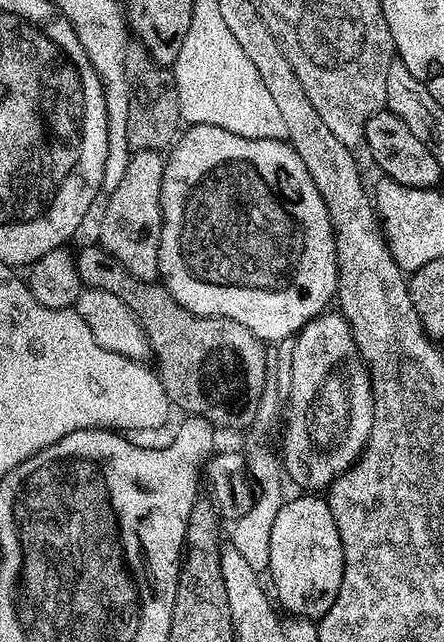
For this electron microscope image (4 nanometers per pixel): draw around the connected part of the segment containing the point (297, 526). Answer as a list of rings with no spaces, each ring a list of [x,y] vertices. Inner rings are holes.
[[[296,495],[300,496],[280,504],[274,526],[270,526],[270,562],[266,572],[272,575],[275,599],[285,613],[293,612],[291,615],[296,618],[319,618],[334,606],[334,598],[342,586],[342,538],[338,538],[334,514],[330,514],[323,495]]]

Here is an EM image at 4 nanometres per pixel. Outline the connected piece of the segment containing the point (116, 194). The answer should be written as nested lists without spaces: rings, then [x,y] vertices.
[[[133,151],[131,155],[120,181],[113,186],[112,193],[104,204],[104,213],[100,216],[98,244],[134,278],[152,282],[160,274],[158,266],[158,246],[162,228],[160,182],[164,177],[165,157],[159,151]]]

